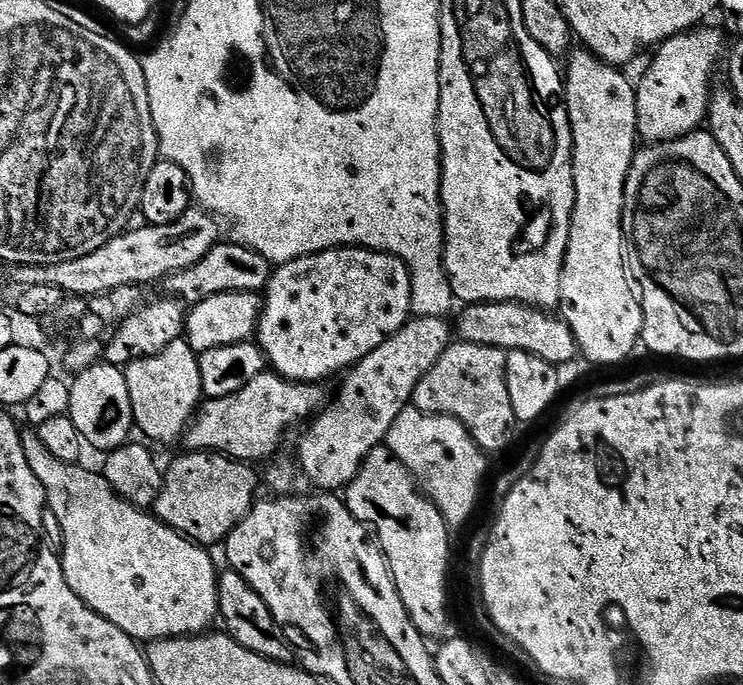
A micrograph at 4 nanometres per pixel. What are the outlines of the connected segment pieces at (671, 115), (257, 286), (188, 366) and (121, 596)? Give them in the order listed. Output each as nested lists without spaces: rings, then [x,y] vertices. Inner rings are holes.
[[[697,26],[695,28],[689,28],[686,32],[680,32],[677,36],[671,36],[669,40],[664,41],[663,44],[659,45],[651,53],[652,56],[652,65],[649,66],[648,69],[644,72],[644,77],[641,78],[640,84],[635,85],[636,89],[636,131],[638,133],[639,139],[641,141],[650,143],[650,144],[661,144],[662,142],[666,142],[667,140],[677,140],[678,138],[682,138],[686,134],[690,134],[691,132],[697,131],[707,121],[708,118],[708,101],[714,91],[714,85],[712,85],[712,71],[716,68],[716,63],[721,63],[722,57],[726,52],[726,44],[724,48],[724,36],[725,33],[721,31],[719,27],[716,28],[704,28],[708,26]]]
[[[217,242],[205,256],[198,258],[198,262],[194,262],[194,266],[186,266],[186,270],[178,270],[172,276],[167,277],[162,287],[168,291],[165,293],[169,297],[191,306],[223,292],[263,293],[273,271],[274,265],[266,258],[262,258],[262,254],[243,248],[241,244]]]
[[[181,338],[170,342],[170,346],[166,346],[166,350],[162,350],[162,354],[146,356],[123,369],[126,390],[130,390],[132,422],[138,432],[145,436],[141,436],[145,441],[151,442],[153,445],[172,444],[175,440],[177,443],[188,431],[188,426],[192,423],[192,418],[196,415],[204,396],[202,382],[198,374],[199,361],[198,353],[188,345],[187,339]]]
[[[21,431],[20,441],[26,462],[30,462],[30,470],[34,470],[34,478],[38,478],[44,487],[47,511],[58,518],[58,526],[62,530],[62,563],[66,582],[70,590],[74,590],[74,594],[90,606],[90,610],[114,622],[118,630],[137,642],[170,640],[173,636],[198,636],[207,633],[212,623],[217,623],[220,611],[216,585],[218,567],[207,547],[195,544],[181,532],[166,527],[151,511],[121,500],[99,471],[91,472],[84,468],[83,463],[58,462],[58,458],[42,446],[39,431]]]

